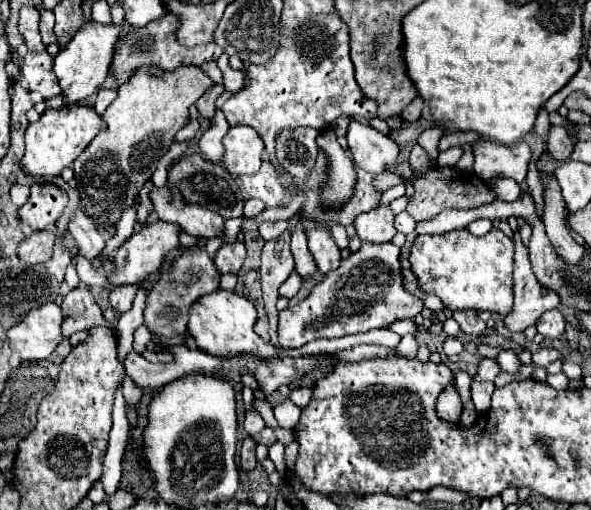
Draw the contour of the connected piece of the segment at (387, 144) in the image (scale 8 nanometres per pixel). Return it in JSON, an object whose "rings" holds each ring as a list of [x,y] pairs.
{"rings":[[[352,121],[348,125],[348,147],[352,151],[352,159],[358,167],[368,173],[384,173],[396,165],[398,145],[388,135],[382,135],[370,125],[362,125]]]}

